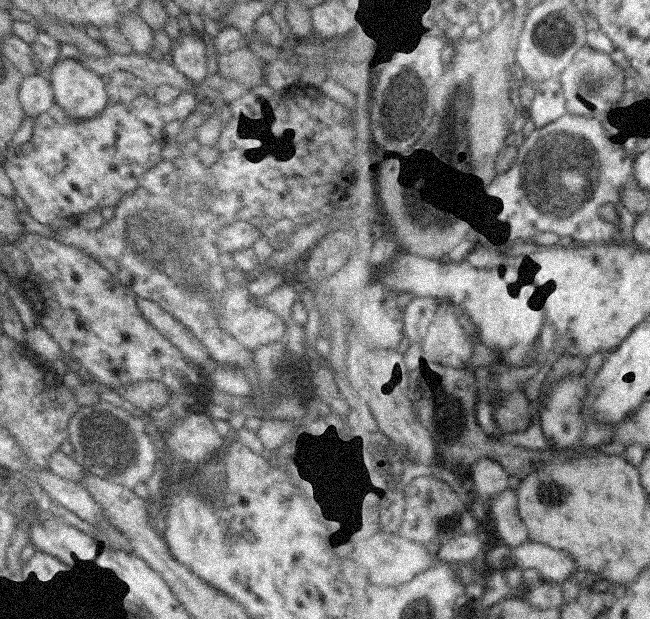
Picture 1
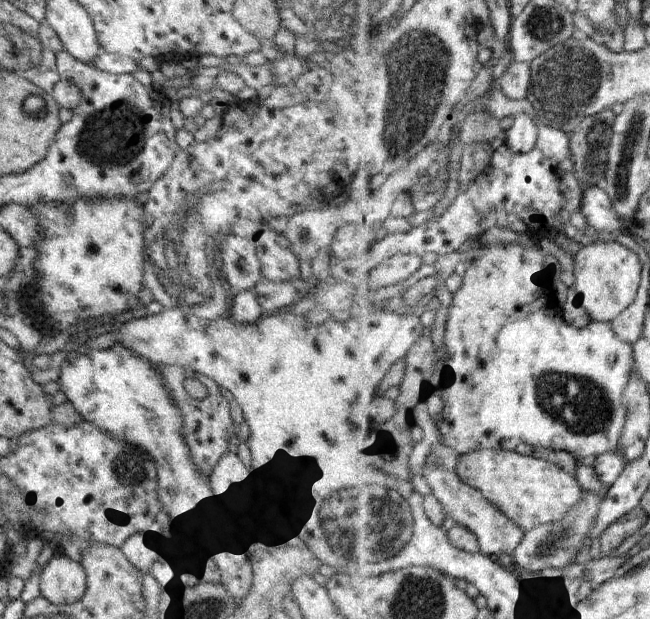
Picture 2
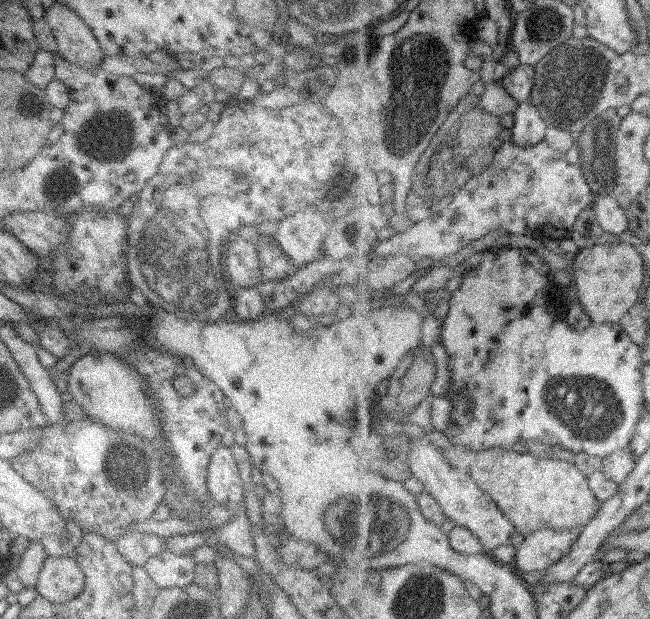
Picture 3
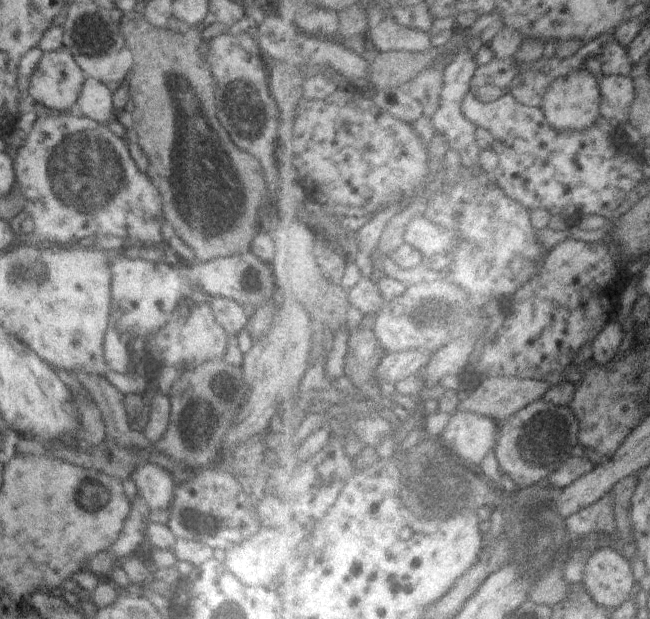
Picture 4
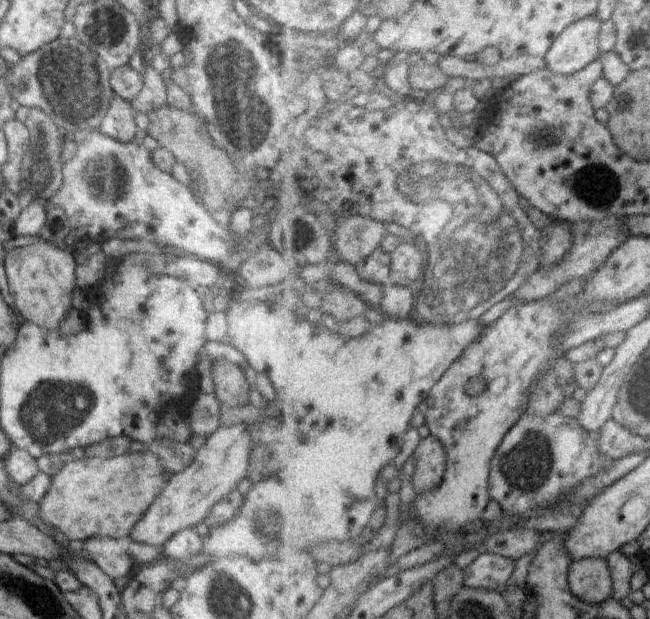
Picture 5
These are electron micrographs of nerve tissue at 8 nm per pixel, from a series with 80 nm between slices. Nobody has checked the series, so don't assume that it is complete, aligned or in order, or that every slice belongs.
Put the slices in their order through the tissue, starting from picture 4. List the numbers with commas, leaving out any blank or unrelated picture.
4, 1, 5, 3, 2

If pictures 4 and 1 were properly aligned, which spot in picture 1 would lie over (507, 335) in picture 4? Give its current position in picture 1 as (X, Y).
(142, 335)

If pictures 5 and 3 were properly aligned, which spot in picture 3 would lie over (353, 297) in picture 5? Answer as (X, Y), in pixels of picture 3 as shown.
(296, 297)

